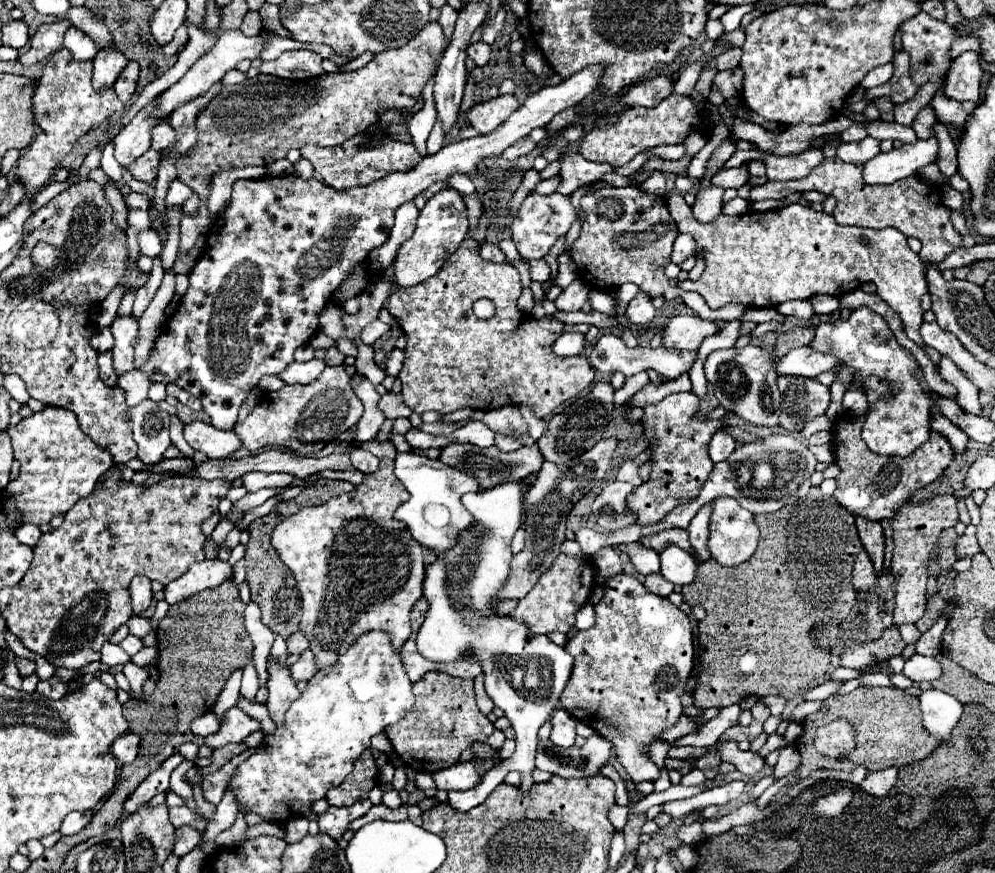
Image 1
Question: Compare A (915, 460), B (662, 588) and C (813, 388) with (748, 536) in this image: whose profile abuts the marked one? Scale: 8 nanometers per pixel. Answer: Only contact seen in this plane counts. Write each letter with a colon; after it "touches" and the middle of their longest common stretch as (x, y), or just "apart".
A: apart
B: apart
C: apart

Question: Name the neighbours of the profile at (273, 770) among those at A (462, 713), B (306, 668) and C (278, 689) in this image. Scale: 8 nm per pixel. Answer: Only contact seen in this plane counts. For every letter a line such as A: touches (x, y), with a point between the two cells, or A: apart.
A: touches (408, 711)
B: touches (312, 676)
C: touches (288, 708)

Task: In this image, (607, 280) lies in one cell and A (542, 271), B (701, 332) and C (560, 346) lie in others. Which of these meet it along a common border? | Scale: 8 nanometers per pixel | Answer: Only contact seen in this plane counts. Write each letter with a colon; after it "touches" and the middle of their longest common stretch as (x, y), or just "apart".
A: apart
B: touches (701, 317)
C: apart

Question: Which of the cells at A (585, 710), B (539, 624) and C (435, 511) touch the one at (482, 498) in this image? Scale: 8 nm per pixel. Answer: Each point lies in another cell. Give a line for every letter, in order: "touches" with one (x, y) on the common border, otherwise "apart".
A: touches (571, 672)
B: touches (526, 627)
C: touches (470, 514)

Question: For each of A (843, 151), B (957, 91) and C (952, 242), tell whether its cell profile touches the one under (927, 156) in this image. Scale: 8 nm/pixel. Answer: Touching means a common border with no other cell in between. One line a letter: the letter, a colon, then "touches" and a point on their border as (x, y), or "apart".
A: touches (872, 157)
B: apart
C: touches (883, 184)

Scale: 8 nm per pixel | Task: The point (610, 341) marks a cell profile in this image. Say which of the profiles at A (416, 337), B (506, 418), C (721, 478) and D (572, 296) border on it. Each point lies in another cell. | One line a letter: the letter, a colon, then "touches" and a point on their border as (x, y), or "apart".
A: touches (590, 363)
B: apart
C: apart
D: apart

